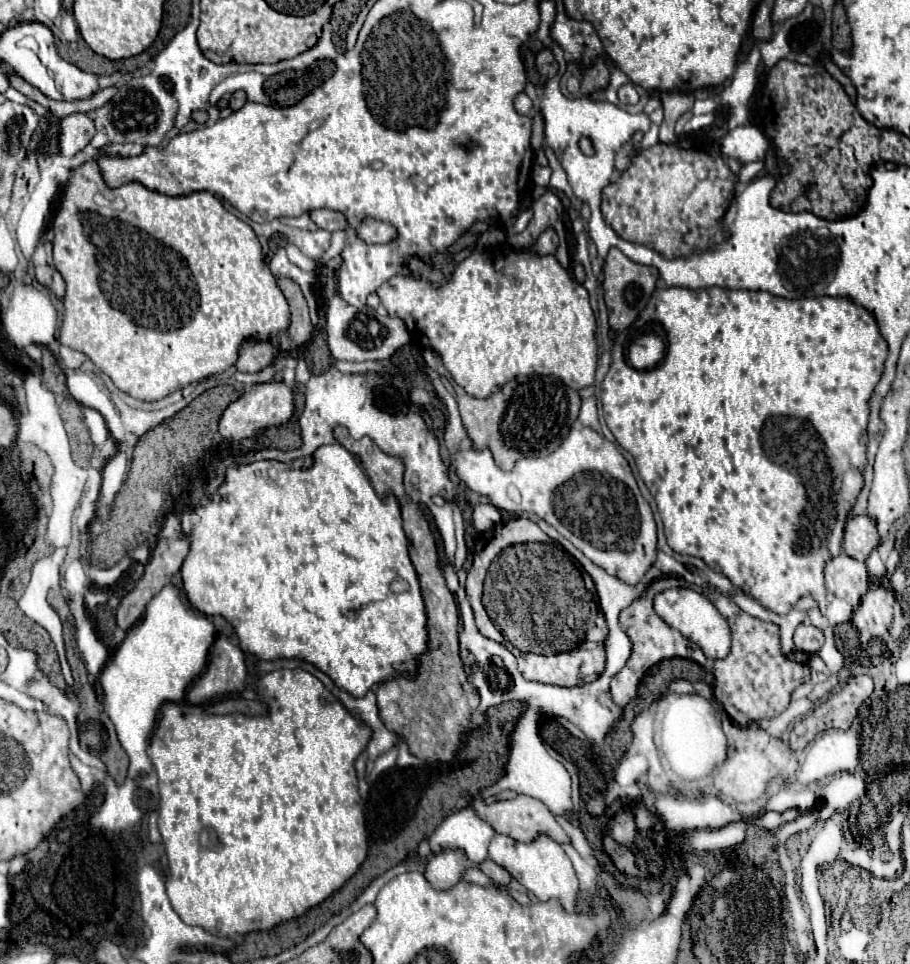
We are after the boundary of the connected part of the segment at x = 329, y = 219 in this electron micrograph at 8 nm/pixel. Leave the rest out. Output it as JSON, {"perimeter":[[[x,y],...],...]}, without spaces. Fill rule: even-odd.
{"perimeter":[[[311,210],[309,216],[319,228],[329,230],[329,232],[345,230],[345,226],[347,226],[345,216],[341,212],[335,212],[335,210]]]}

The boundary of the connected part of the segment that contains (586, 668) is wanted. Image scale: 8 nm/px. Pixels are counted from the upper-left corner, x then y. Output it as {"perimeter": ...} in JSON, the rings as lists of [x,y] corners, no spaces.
{"perimeter":[[[595,614],[595,626],[591,626],[591,630],[587,630],[587,641],[583,641],[577,648],[569,652],[555,654],[555,656],[541,656],[541,654],[519,654],[519,650],[515,650],[515,646],[507,646],[507,648],[517,658],[519,672],[523,674],[523,678],[527,678],[531,682],[543,682],[543,684],[555,684],[555,686],[579,686],[581,676],[597,678],[603,672],[605,650],[603,650],[603,644],[599,642],[605,642],[605,638],[607,638],[605,616]]]}

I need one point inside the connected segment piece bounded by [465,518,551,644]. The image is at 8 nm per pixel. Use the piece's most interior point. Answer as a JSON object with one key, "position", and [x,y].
{"position":[521,531]}

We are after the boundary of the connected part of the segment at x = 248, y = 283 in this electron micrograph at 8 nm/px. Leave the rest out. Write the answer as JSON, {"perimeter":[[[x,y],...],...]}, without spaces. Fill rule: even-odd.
{"perimeter":[[[95,160],[85,162],[77,170],[71,172],[69,184],[65,188],[61,208],[53,220],[53,230],[55,230],[55,240],[53,240],[53,260],[55,260],[55,270],[63,276],[67,292],[63,298],[63,324],[59,330],[59,340],[61,344],[83,352],[101,372],[105,372],[113,384],[123,390],[125,394],[145,400],[145,402],[155,402],[161,398],[171,396],[173,392],[185,388],[191,382],[199,382],[207,376],[221,374],[229,370],[231,366],[237,364],[239,350],[243,342],[247,340],[269,340],[277,336],[279,332],[289,328],[289,304],[283,296],[283,292],[277,286],[277,278],[269,270],[265,256],[261,252],[261,244],[249,224],[245,224],[241,218],[235,214],[227,212],[221,204],[221,200],[209,192],[193,192],[187,196],[165,196],[159,192],[153,192],[137,182],[125,184],[117,190],[111,190],[105,186],[99,166]]]}

